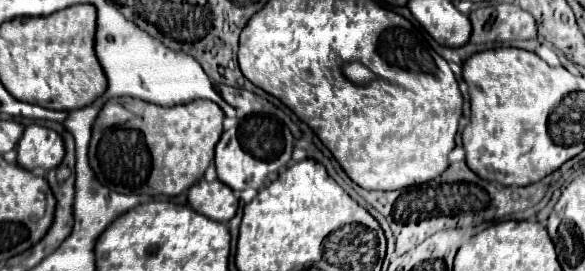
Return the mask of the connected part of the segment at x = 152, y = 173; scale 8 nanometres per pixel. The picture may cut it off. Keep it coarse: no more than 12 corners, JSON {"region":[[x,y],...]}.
{"region":[[108,99],[90,165],[106,187],[178,195],[222,135],[208,99]]}

